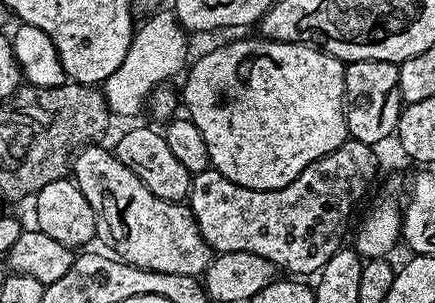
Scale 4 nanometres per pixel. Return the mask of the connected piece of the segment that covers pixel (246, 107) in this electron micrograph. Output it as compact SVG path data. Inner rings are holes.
M264 37L225 43L192 60L183 87L183 107L203 133L212 170L247 189L283 189L307 165L327 157L349 138L345 124L345 69L333 55L307 43L284 43Z

